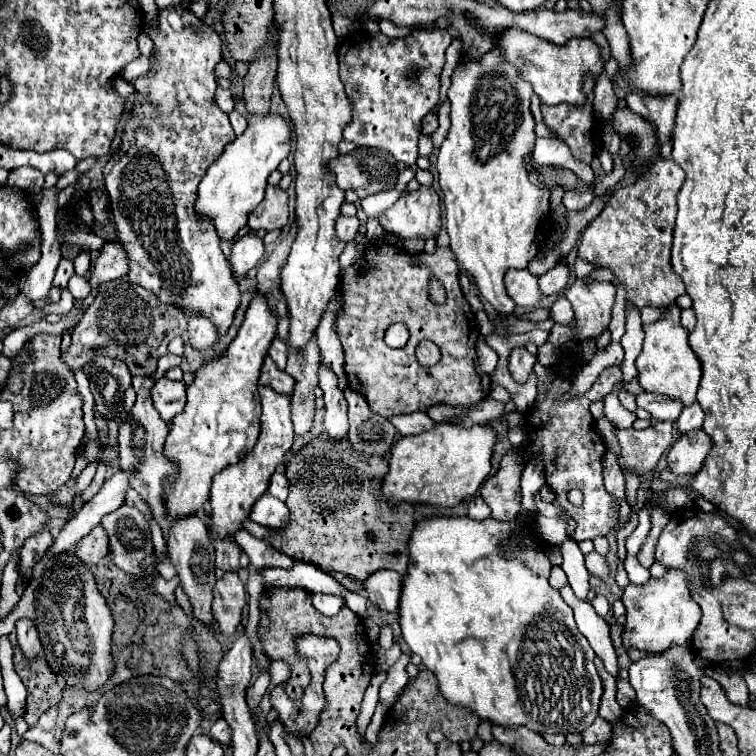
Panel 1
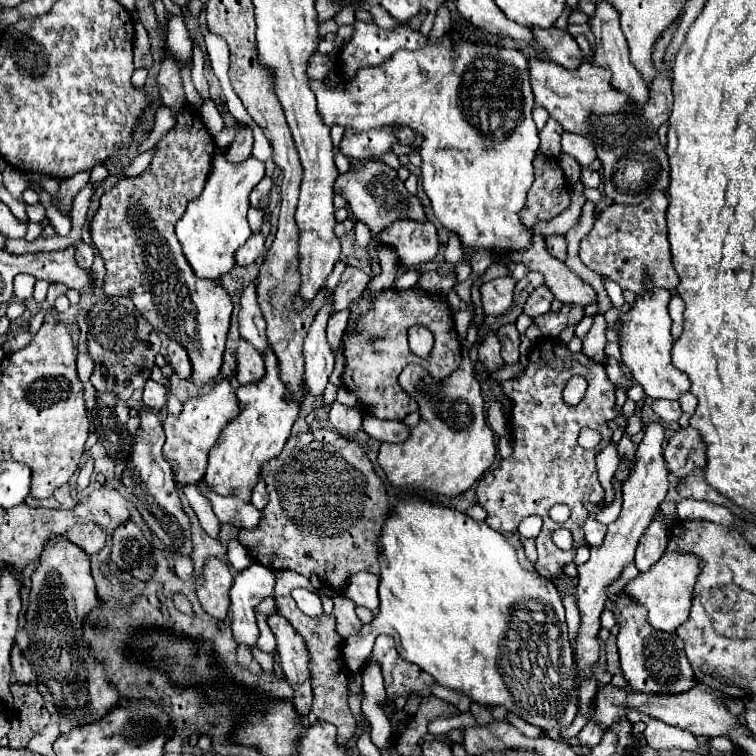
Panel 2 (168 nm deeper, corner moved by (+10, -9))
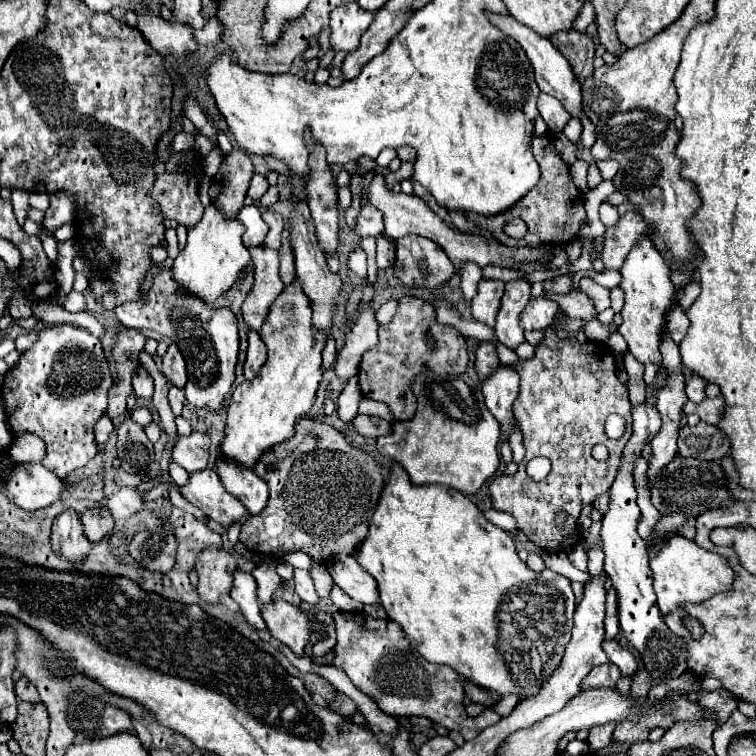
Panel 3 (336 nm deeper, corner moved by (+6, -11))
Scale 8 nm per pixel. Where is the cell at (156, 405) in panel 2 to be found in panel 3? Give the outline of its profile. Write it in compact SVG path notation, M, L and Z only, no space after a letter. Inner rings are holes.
M140 365L132 377L132 389L134 389L134 395L136 397L144 397L144 399L150 399L152 393L154 393L154 385L152 385L152 377L150 373Z

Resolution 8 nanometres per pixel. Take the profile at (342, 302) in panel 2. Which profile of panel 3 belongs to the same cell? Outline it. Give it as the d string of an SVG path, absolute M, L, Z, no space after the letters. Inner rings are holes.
M378 173L370 187L368 187L368 201L382 209L384 213L384 233L390 237L390 239L400 239L404 235L420 235L420 237L426 237L426 239L432 239L434 243L438 243L446 255L454 261L456 265L456 271L460 273L460 265L464 261L474 261L478 263L480 267L484 265L502 265L502 267L510 267L510 269L516 269L516 263L520 261L542 261L544 265L550 263L550 257L546 255L546 249L552 249L550 245L546 247L536 247L534 251L530 251L530 247L518 247L518 249L510 249L506 245L500 245L498 241L490 241L486 237L480 237L480 235L468 235L468 233L460 233L458 229L452 229L448 227L420 197L416 195L406 195L406 193L394 193L386 187L384 183L384 177Z

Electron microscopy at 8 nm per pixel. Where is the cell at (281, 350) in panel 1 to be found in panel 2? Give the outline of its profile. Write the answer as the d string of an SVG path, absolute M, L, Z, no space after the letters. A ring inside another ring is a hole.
M250 283L244 291L242 291L242 299L240 299L240 315L238 315L238 323L240 323L240 335L242 339L246 339L252 347L258 349L258 353L264 357L266 349L268 349L268 339L264 333L264 317L262 311L256 303L256 293L254 293L254 283Z

